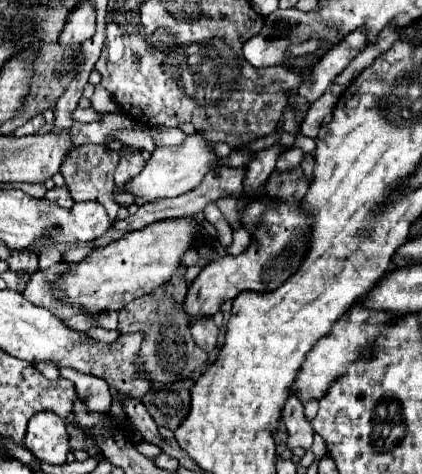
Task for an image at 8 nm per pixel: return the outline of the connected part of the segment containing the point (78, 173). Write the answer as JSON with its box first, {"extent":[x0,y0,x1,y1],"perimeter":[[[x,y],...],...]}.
{"extent":[61,144,119,220],"perimeter":[[[85,144],[85,146],[79,146],[79,148],[73,148],[71,154],[67,154],[67,158],[63,160],[63,166],[61,166],[61,174],[65,178],[65,186],[71,194],[71,198],[77,202],[79,200],[79,192],[83,192],[83,200],[85,202],[99,202],[103,204],[103,208],[107,210],[107,214],[115,220],[117,216],[117,210],[119,210],[119,204],[115,200],[115,184],[113,184],[113,172],[115,172],[115,166],[119,162],[119,154],[113,152],[113,150],[107,150],[105,146],[91,146],[91,144]]]}

